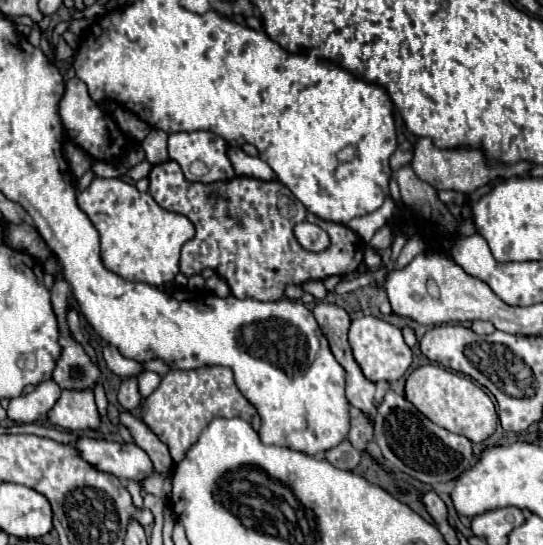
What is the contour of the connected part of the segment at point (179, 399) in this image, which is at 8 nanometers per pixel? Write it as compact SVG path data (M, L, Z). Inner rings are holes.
M200 367L200 369L192 369L192 371L168 371L164 375L160 387L142 401L142 421L170 447L170 455L176 463L180 459L184 459L188 447L192 447L192 443L196 443L196 439L200 437L200 431L216 417L242 417L244 421L248 421L252 425L254 431L260 429L260 417L258 417L256 409L238 391L232 371L228 367Z

